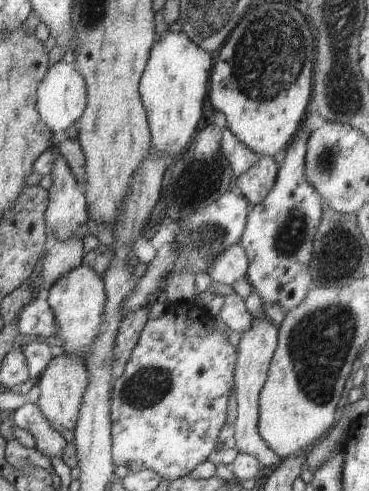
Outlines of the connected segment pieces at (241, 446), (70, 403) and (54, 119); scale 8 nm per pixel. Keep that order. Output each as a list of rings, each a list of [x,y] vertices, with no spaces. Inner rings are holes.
[[[266,316],[262,318],[253,317],[251,320],[251,325],[248,330],[245,330],[238,342],[237,346],[237,363],[235,366],[235,371],[233,374],[233,386],[236,395],[236,420],[233,427],[235,428],[235,439],[236,439],[236,448],[240,453],[251,454],[258,459],[258,462],[262,466],[263,473],[266,473],[278,466],[278,460],[282,460],[273,450],[270,450],[260,433],[258,432],[258,411],[259,411],[259,394],[266,382],[269,362],[272,360],[275,348],[277,347],[277,336],[278,336],[278,327],[275,326],[271,319]]]
[[[58,351],[45,366],[35,383],[40,387],[37,405],[49,422],[60,434],[74,430],[78,418],[80,403],[87,385],[87,370],[81,358],[70,353]]]
[[[70,59],[58,61],[48,67],[44,78],[38,83],[37,109],[42,122],[55,134],[77,125],[87,105],[87,86],[82,75]]]

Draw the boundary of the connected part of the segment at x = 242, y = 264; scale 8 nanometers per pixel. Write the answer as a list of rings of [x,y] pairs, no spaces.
[[[236,244],[217,254],[217,257],[209,264],[207,273],[212,281],[231,285],[246,276],[247,268],[248,259],[244,249]]]

